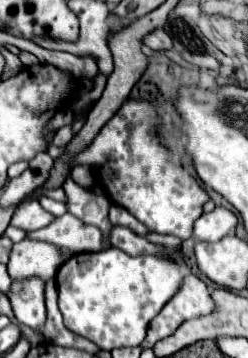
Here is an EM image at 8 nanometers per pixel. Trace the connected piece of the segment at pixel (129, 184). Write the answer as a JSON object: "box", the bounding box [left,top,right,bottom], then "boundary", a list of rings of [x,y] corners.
{"box":[69,102,209,240],"boundary":[[[125,102],[117,114],[97,132],[93,142],[79,154],[71,156],[69,164],[93,166],[97,180],[109,198],[117,206],[129,210],[151,232],[189,240],[193,236],[193,222],[203,214],[203,204],[209,200],[209,196],[181,164],[171,162],[175,160],[173,154],[155,140],[155,116],[155,108],[147,102]]]}

